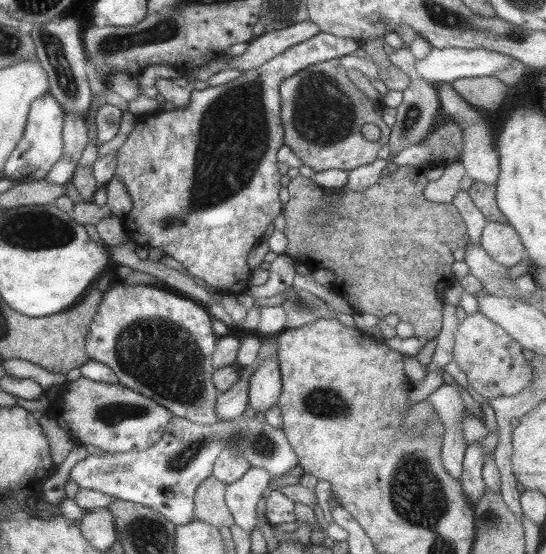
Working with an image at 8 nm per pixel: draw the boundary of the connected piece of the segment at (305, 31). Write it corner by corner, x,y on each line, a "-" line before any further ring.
310,19
286,29
264,33
251,40
242,55
230,59
230,68
244,72
264,66
266,62
284,53
289,47
308,41
320,33
318,25

